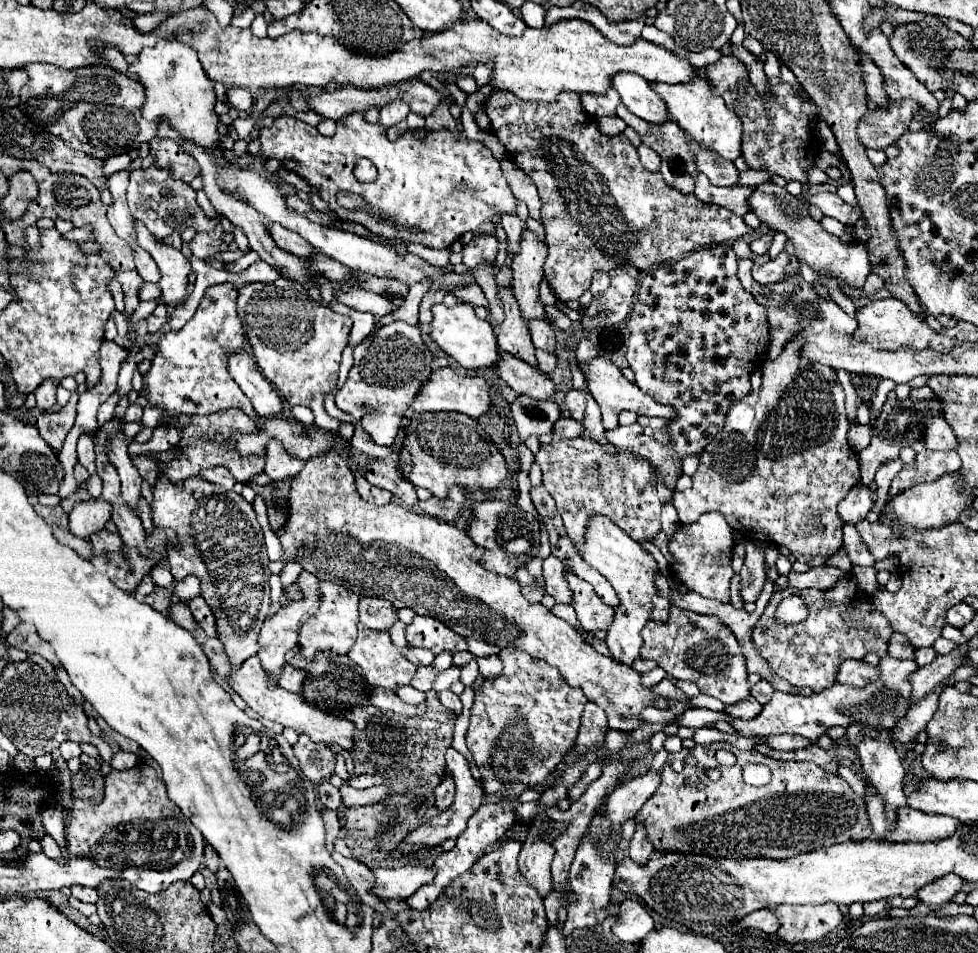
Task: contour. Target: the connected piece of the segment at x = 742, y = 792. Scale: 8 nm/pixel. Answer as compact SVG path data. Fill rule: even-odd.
M725 743L695 745L693 749L681 749L679 753L667 755L667 761L661 769L661 783L653 797L637 813L635 821L643 821L647 827L649 841L655 851L677 851L677 853L701 853L711 857L729 857L729 859L749 859L749 857L771 857L771 859L789 859L799 853L809 853L813 849L831 847L843 841L865 841L873 835L871 821L867 815L865 801L857 797L851 787L837 775L821 771L815 763L807 761L775 761L759 755L757 751L739 751ZM717 749L729 749L735 753L737 763L733 767L721 767L715 759ZM693 757L697 765L687 765L685 759ZM747 763L763 763L771 769L773 777L763 787L751 787L743 781L741 769ZM717 767L721 771L719 781L709 781L705 771Z

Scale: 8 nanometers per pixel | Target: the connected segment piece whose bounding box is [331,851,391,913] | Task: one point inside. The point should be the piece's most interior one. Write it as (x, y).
(360, 877)

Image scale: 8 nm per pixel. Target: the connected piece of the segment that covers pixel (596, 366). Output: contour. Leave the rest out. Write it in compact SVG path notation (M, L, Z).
M595 357L593 361L587 361L587 363L581 363L577 361L579 369L583 371L585 379L587 379L587 387L593 395L593 399L597 401L597 405L601 407L601 415L603 415L603 427L609 431L609 429L615 429L619 423L619 413L621 411L633 411L637 415L647 415L647 417L661 417L661 419L673 419L675 417L675 409L669 407L669 405L659 405L655 403L647 393L643 393L635 383L629 383L617 365L613 365L611 361L603 359L603 357Z

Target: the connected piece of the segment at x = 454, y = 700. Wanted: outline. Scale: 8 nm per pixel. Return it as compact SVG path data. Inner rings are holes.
M441 691L439 693L439 701L453 713L461 713L461 699L459 695L455 695L453 691Z

